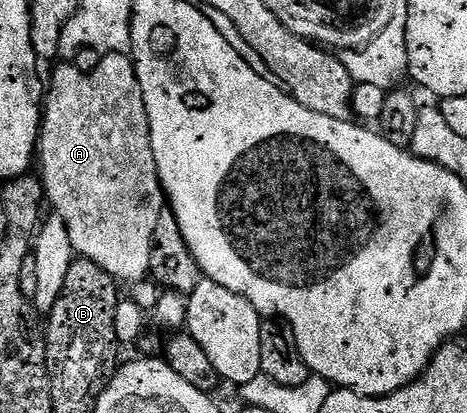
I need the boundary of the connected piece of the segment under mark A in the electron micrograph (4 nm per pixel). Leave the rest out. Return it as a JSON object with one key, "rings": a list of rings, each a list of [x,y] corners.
{"rings":[[[104,55],[101,64],[98,65],[98,69],[94,69],[93,72],[82,73],[73,65],[60,65],[56,72],[52,75],[52,87],[47,88],[46,102],[42,107],[42,122],[40,124],[40,146],[38,148],[38,175],[44,185],[44,198],[47,206],[58,216],[62,217],[62,221],[66,221],[66,229],[70,233],[70,245],[73,252],[79,258],[89,259],[94,261],[94,265],[98,265],[102,269],[106,269],[106,273],[110,273],[112,278],[119,281],[121,284],[131,285],[147,280],[150,275],[150,253],[152,252],[152,246],[154,245],[154,229],[158,226],[158,217],[166,210],[166,188],[160,183],[160,168],[154,161],[154,149],[152,148],[152,117],[146,113],[146,101],[144,100],[144,85],[138,81],[138,73],[136,72],[135,62],[128,55]]]}

